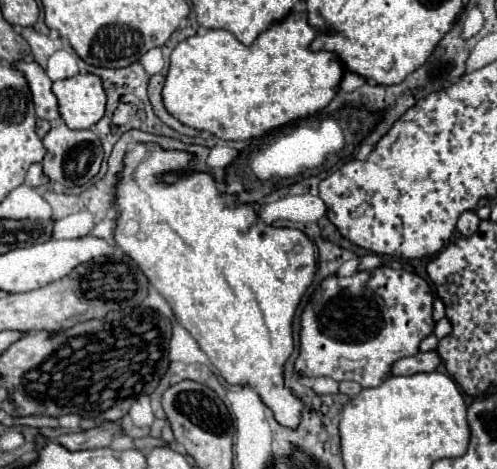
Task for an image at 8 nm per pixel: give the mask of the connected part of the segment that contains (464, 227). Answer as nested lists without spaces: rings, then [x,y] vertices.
[[[464,211],[464,213],[460,215],[460,219],[458,219],[456,229],[458,229],[464,237],[468,237],[468,235],[472,235],[472,233],[478,229],[478,223],[480,223],[480,219],[478,219],[478,215],[476,215],[474,211]]]

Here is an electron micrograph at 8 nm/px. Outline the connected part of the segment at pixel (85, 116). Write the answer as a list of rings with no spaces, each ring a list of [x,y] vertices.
[[[74,75],[52,85],[62,121],[70,129],[90,129],[104,117],[106,91],[98,75]]]

